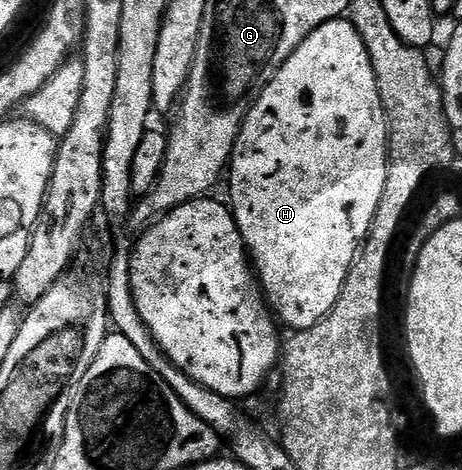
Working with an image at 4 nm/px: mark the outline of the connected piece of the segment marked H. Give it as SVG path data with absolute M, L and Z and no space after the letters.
M339 18L324 22L316 30L312 30L308 34L308 38L304 38L304 42L300 42L300 46L296 46L296 50L284 62L284 66L272 78L272 82L268 82L268 86L258 93L256 102L248 110L248 114L242 123L240 134L234 143L234 153L230 155L230 163L228 165L228 180L230 176L230 200L229 207L234 214L234 221L238 224L238 229L242 235L242 241L246 244L246 251L252 257L253 267L256 269L258 282L262 286L262 291L272 309L273 315L277 317L283 325L284 323L294 332L303 332L306 328L316 326L316 322L320 322L332 310L332 306L336 306L336 298L340 298L340 290L344 286L344 282L348 278L348 270L353 266L355 258L357 258L362 247L362 242L366 235L370 233L372 226L372 218L376 218L376 206L380 206L380 194L384 194L384 182L388 174L388 162L390 161L390 153L388 151L388 141L390 139L390 131L386 125L386 115L384 114L384 106L380 102L380 90L376 86L376 74L372 70L372 58L368 58L368 46L364 46L364 38L360 38L360 34L356 30L356 26L349 18Z

